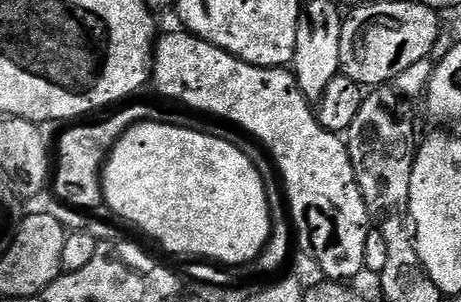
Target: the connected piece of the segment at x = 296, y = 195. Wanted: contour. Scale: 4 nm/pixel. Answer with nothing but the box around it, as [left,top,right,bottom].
[152,29,372,281]

